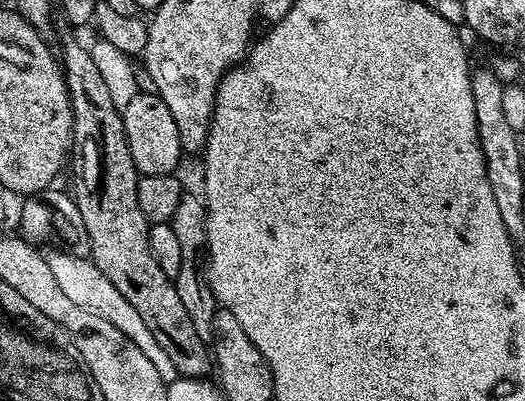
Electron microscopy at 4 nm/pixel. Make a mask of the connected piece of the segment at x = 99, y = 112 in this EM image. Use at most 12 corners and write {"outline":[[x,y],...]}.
{"outline":[[62,43],[89,258],[179,376],[212,371],[156,265],[124,121],[90,47]]}

